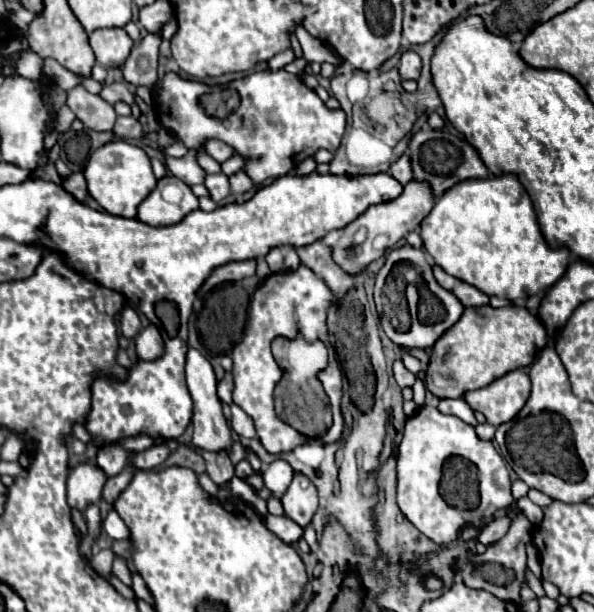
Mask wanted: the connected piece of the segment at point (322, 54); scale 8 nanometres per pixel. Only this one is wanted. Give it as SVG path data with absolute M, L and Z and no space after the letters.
M301 24L295 26L295 34L297 34L297 40L301 44L301 50L307 62L319 62L319 64L321 62L331 62L333 66L337 66L341 62L341 58L335 50L331 50L321 40L311 36Z

